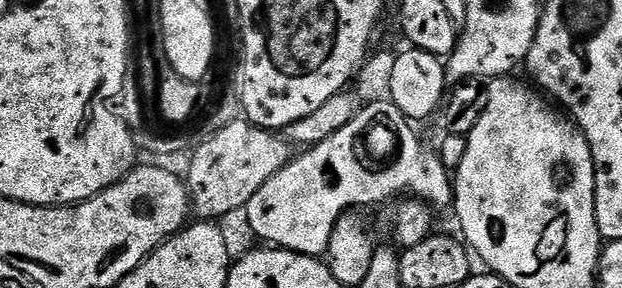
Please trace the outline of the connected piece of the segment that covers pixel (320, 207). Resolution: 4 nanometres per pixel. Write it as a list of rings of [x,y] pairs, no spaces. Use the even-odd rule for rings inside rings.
[[[367,102],[342,129],[334,132],[326,140],[303,150],[300,156],[297,154],[291,158],[290,163],[284,169],[280,169],[280,173],[276,173],[276,177],[260,185],[256,197],[252,197],[252,201],[248,201],[244,208],[247,225],[254,230],[256,238],[266,242],[263,244],[273,245],[283,251],[295,251],[298,255],[322,257],[328,249],[328,241],[332,237],[332,229],[338,218],[355,209],[362,209],[358,207],[370,207],[373,203],[382,203],[385,199],[394,199],[397,195],[405,196],[409,193],[413,198],[422,199],[435,209],[449,208],[454,202],[451,172],[446,170],[435,152],[433,155],[418,140],[417,133],[409,126],[413,127],[406,116],[400,113],[400,109],[396,109],[394,103]],[[386,131],[394,131],[394,143],[382,143]]]

